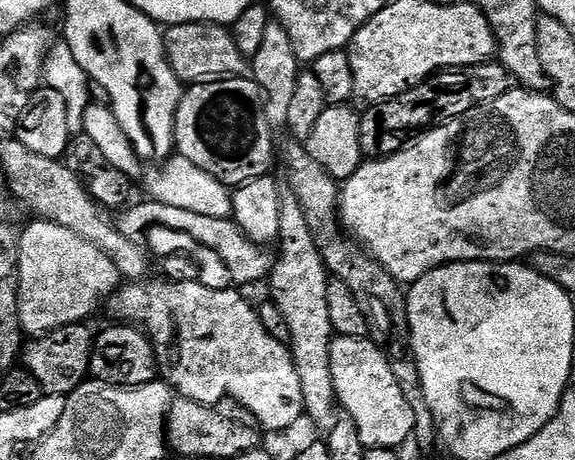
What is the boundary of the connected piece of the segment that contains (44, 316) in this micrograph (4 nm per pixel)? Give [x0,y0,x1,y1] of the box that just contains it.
[17,221,121,336]

